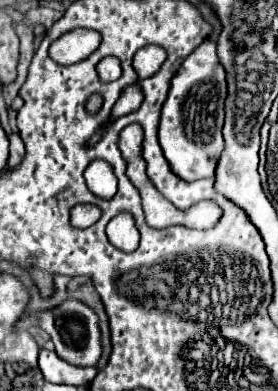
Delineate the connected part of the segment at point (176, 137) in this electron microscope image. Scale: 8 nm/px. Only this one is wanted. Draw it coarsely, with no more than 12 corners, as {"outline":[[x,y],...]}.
{"outline":[[205,40],[181,64],[159,144],[185,182],[223,152],[225,68]]}

